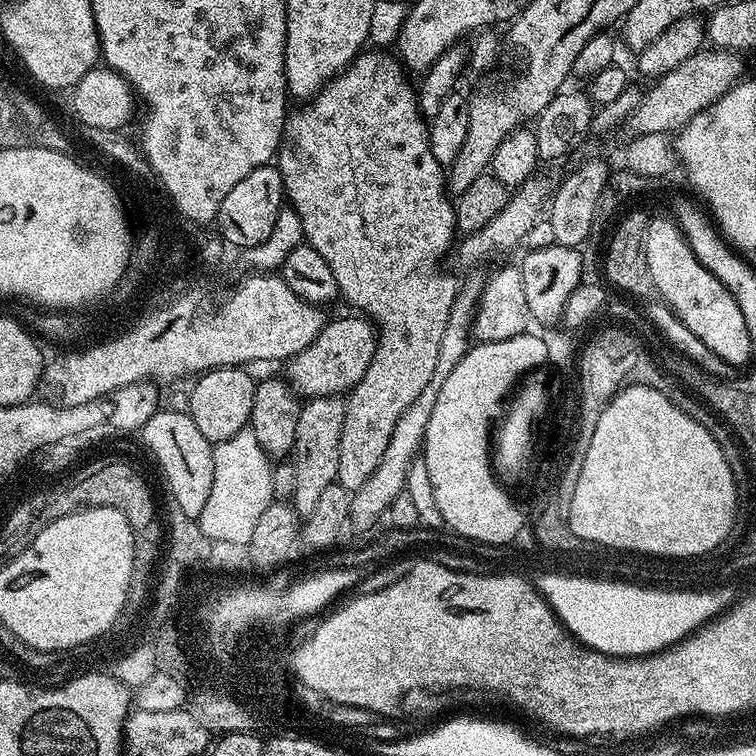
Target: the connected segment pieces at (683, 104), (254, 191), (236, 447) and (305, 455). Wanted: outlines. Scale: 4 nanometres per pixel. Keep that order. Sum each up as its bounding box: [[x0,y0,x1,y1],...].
[[626,47,745,136],[214,166,282,250],[198,427,273,545],[290,396,344,518]]

